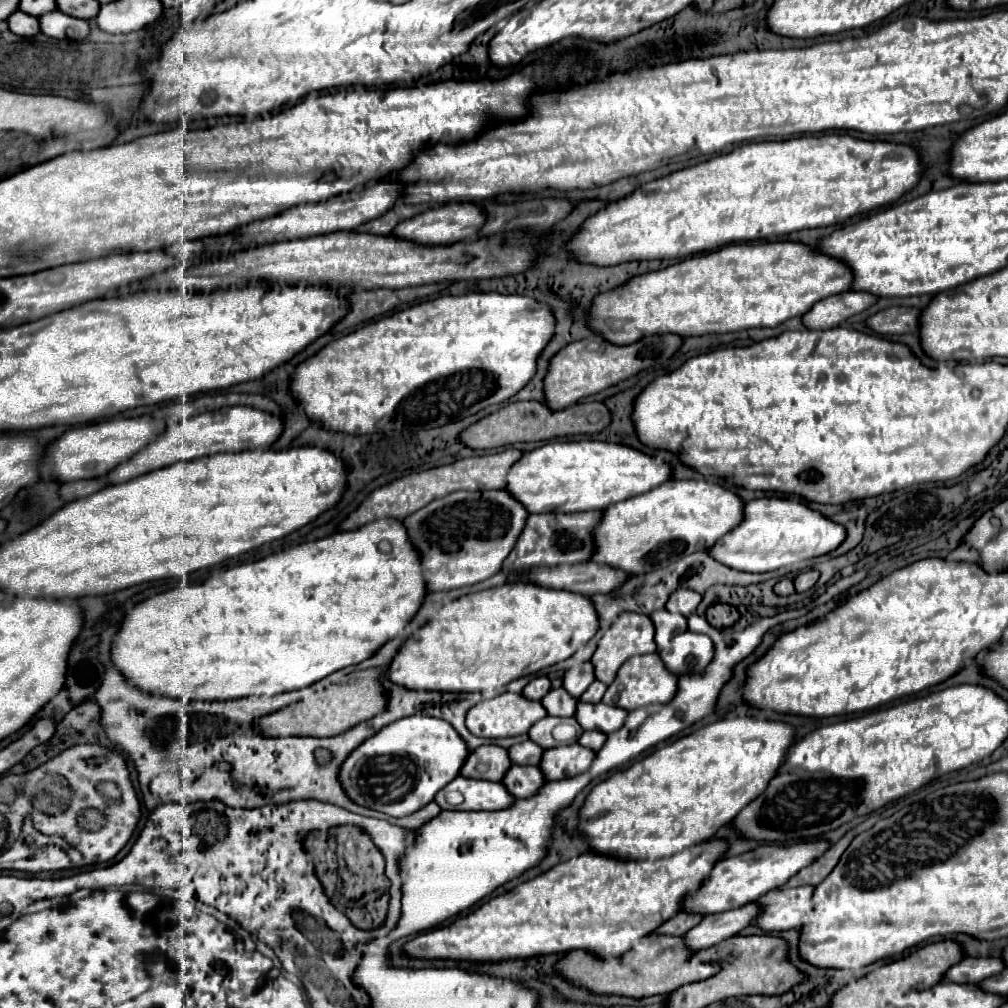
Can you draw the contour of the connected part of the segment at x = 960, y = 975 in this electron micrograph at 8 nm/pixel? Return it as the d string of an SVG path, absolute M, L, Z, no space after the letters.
M963 958L961 962L953 964L945 974L943 982L957 982L957 984L975 984L983 978L989 978L1001 972L1005 966L999 958Z

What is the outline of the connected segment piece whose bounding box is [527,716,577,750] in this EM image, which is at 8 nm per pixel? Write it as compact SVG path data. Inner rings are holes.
M545 716L545 718L539 720L537 724L533 724L527 734L529 734L529 738L531 738L535 744L539 744L543 750L553 748L553 746L557 746L557 742L553 740L551 730L553 730L557 724L561 724L561 722L567 722L567 724L577 726L575 718L553 718L553 716Z

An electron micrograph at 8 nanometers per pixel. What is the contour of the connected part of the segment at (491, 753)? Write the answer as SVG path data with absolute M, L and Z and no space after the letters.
M479 746L469 752L461 768L461 776L475 780L501 782L503 774L509 770L511 760L505 748L501 746Z

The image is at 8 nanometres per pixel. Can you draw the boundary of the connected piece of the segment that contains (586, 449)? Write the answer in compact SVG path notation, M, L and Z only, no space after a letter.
M553 442L545 444L533 452L523 454L517 464L511 466L509 474L505 476L505 490L521 504L529 514L543 514L543 512L589 512L589 510L603 510L609 504L617 504L621 500L633 498L641 492L649 492L649 488L655 488L657 484L669 480L671 468L655 458L645 456L639 450L633 450L629 446L621 444L607 444L607 442Z

